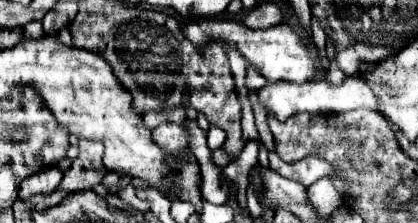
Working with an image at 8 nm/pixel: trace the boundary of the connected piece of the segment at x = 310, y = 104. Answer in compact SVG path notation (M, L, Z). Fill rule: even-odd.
M346 77L340 87L328 85L326 79L308 81L308 83L266 83L260 91L260 105L268 115L274 115L278 121L286 121L294 113L344 113L358 107L370 107L376 109L376 97L372 95L372 89L368 83L364 83L360 77Z

